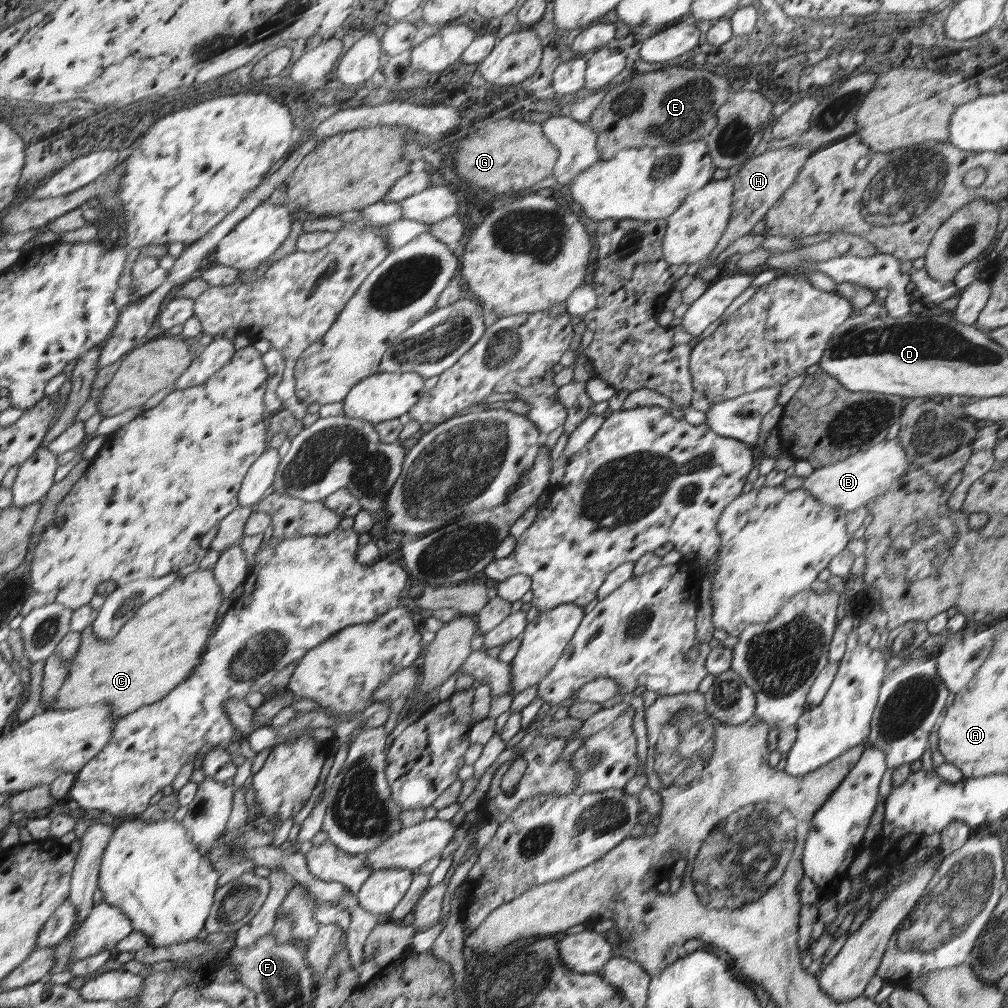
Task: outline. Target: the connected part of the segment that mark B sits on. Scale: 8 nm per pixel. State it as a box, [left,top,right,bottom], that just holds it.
[802,439,913,514]

